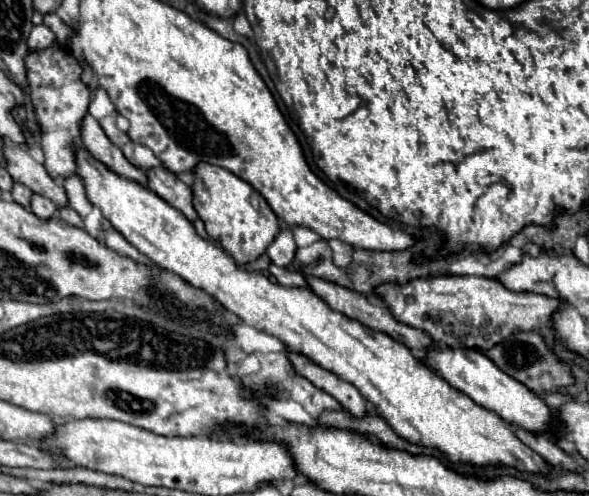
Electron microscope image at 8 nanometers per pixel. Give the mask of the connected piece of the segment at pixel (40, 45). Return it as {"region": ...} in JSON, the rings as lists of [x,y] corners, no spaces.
{"region":[[[35,25],[27,43],[29,43],[31,51],[41,51],[41,49],[47,49],[47,47],[51,47],[55,43],[55,35],[53,35],[53,31],[49,27]]]}

